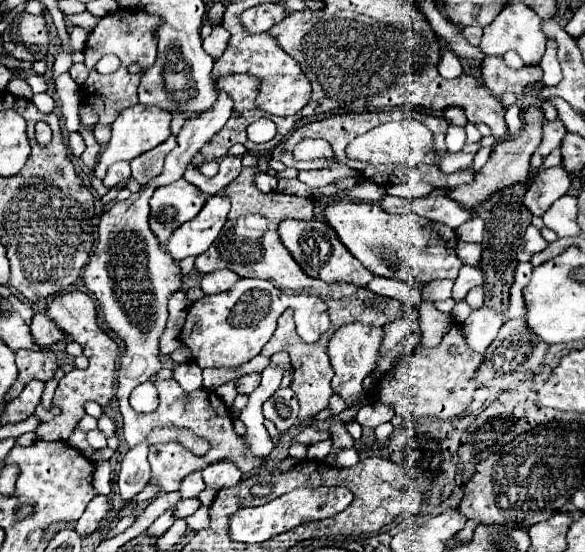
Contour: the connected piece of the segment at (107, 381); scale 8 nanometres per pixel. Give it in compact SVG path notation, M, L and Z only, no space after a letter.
M68 291L60 297L54 297L46 309L46 315L58 323L58 327L62 327L62 331L68 333L68 337L76 343L82 345L84 355L88 357L90 365L84 371L70 371L66 373L60 383L58 389L54 393L54 401L52 405L60 409L60 413L50 421L50 423L40 423L36 429L38 439L42 441L68 441L70 433L74 431L74 427L78 425L78 421L84 417L84 405L88 401L96 401L102 407L108 407L114 393L116 393L116 359L118 359L118 343L100 329L98 325L98 309L94 307L94 299L90 293L82 293L82 291Z

